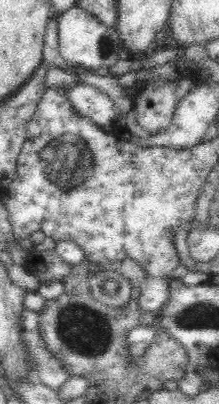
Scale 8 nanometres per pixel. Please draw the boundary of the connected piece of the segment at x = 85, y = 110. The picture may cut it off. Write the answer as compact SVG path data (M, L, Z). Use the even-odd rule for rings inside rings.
M84 83L68 85L64 92L76 112L103 129L110 130L117 112L114 110L114 102L106 93L96 86Z

